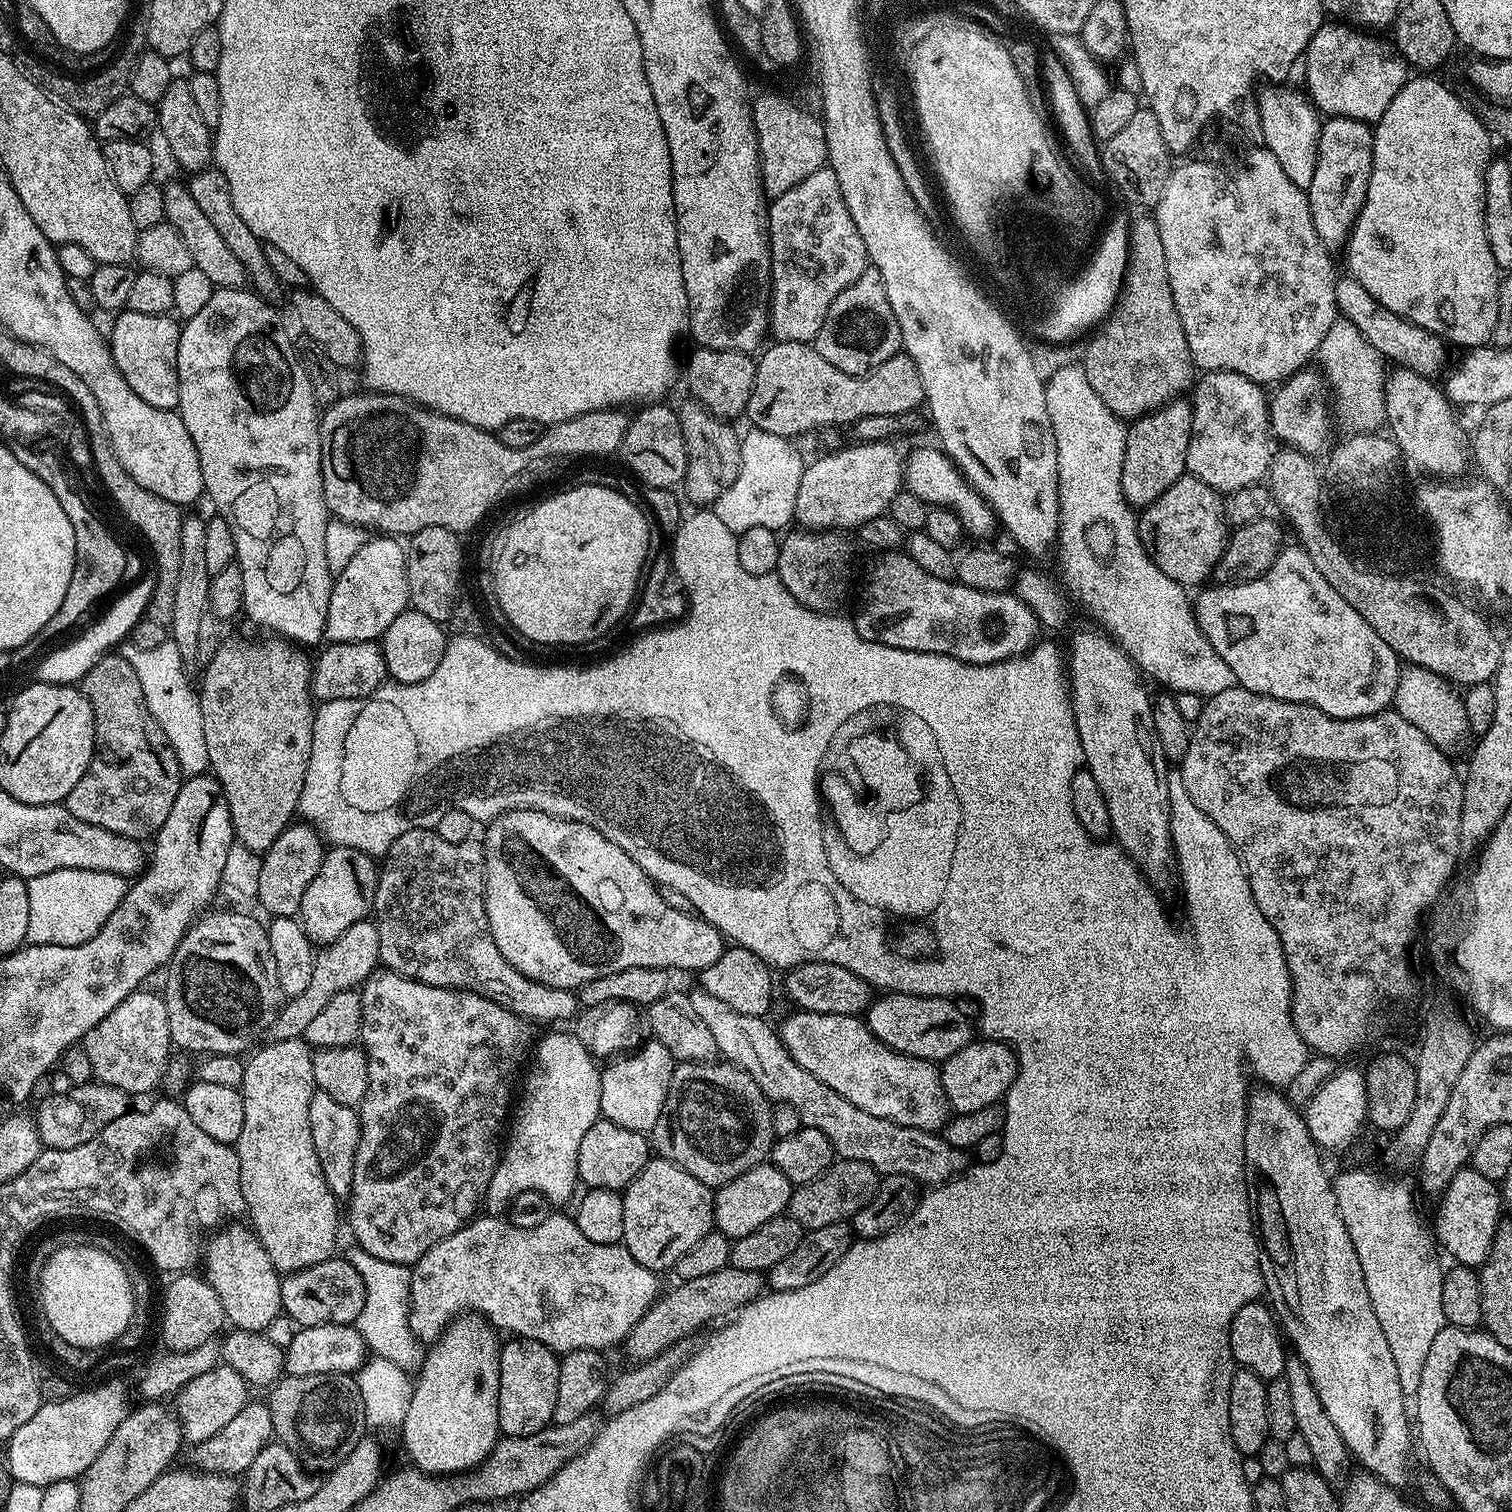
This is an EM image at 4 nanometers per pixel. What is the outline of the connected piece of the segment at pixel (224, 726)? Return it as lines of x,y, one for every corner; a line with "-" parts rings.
286,642
234,643
221,644
207,661
204,689
201,687
198,692
202,706
202,731
206,733
208,767
220,786
223,803
228,806
235,839
252,853
263,854
293,823
300,806
315,722
312,664
300,653
303,651

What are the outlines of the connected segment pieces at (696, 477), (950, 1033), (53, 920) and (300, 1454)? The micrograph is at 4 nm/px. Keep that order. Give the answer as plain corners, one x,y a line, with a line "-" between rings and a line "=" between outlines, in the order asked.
688,398
684,405
679,405
678,415
688,443
688,472
684,475
682,488
696,503
693,505
711,505
720,496
722,486
730,485
738,478
741,433
736,433
725,417
716,416
695,398
=
889,992
884,999
888,1000
873,999
866,1012
866,1023
873,1035
882,1041
887,1048
894,1048
897,1052
901,1052
907,1056
918,1056
921,1060
940,1062
946,1056
958,1054
958,1050
962,1046
970,1043
968,1020
966,1017
960,1016
958,1009
952,1008
953,1001
951,999
921,998
911,996
905,992
=
58,869
28,880
30,894
30,926
26,926
28,944
53,944
54,946
78,946
98,934
98,930
114,914
118,902
126,891
125,877
110,872
89,872
86,869
=
343,1372
305,1376
284,1374
268,1393
266,1403
275,1439
287,1446
309,1470
324,1474
338,1467
352,1447
365,1439
364,1403
351,1375

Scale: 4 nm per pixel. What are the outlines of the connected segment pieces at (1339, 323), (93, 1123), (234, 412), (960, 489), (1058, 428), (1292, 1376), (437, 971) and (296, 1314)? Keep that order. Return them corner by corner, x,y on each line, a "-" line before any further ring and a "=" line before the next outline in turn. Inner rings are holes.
1337,318
1334,326
1330,326
1330,334
1326,334
1326,338
1322,342
1318,353
1319,360
1321,364
1319,367
1326,375
1335,395
1337,392
1342,399
1352,400
1352,416
1364,427
1361,429
1379,429
1376,427
1379,424
1381,427
1386,420
1384,414
1386,361
1378,354
1378,350
1374,350
1374,346
1370,346
1366,342
1366,338
1362,338
1362,334
1358,334
1358,330
1354,330
1354,326
1349,320
=
99,1082
78,1084
65,1096
52,1094
48,1098
36,1116
40,1142
44,1148
70,1150
74,1146
82,1146
82,1142
90,1142
90,1138
94,1138
106,1126
110,1126
114,1118
122,1118
130,1110
129,1093
123,1092
118,1086
=
217,288
216,293
206,302
206,307
194,318
183,321
178,346
178,398
179,414
194,446
198,450
198,462
204,479
203,491
208,492
215,511
230,526
236,547
235,563
242,570
242,590
244,591
243,615
249,616
260,628
277,632
277,637
296,646
316,644
324,640
326,614
330,606
330,594
334,573
326,562
326,526
330,523
330,513
324,501
324,483
320,469
320,417
310,382
296,356
293,341
288,341
280,320
271,303
263,296
244,288
=
939,447
920,448
906,464
907,491
918,494
930,506
936,504
940,508
953,508
958,519
964,523
964,528
972,536
988,536
998,528
996,513
990,505
969,486
961,475
960,469
952,463
949,456
944,455
=
1079,363
1062,365
1052,377
1050,375
1047,377
1044,389
1046,390
1046,410
1050,410
1050,422
1054,426
1054,438
1058,446
1058,502
1060,503
1058,552
1060,548
1060,558
1064,562
1064,576
1068,579
1069,586
1080,595
1081,600
1092,611
1093,616
1104,624
1102,625
1103,629
1114,637
1126,655
1136,661
1137,668
1145,677
1153,676
1154,679
1164,683
1164,686
1173,693
1198,694
1205,698
1214,694
1222,694
1222,690
1230,690
1236,684
1234,674
1230,670
1230,666
1226,666
1226,662
1222,662
1222,658
1218,658
1218,650
1214,650
1214,646
1210,646
1210,642
1202,634
1196,621
1193,601
1188,601
1189,589
1174,582
1174,578
1166,578
1166,574
1162,574
1162,570
1158,570
1158,566
1154,566
1154,562
1148,557
1140,541
1140,534
1136,530
1137,513
1122,494
1122,462
1128,437
1125,421
1121,417
1115,416
1110,410
1110,406
1106,406
1106,402
1102,402
1102,398
1098,398
1098,394
1094,394
1094,389
1090,387
1090,382
1086,382
1086,374
=
1298,1358
1289,1359
1284,1365
1283,1379
1287,1380
1290,1386
1296,1435
1310,1445
1310,1451
1313,1454
1311,1467
1332,1489
1347,1489
1354,1475
1352,1453
1349,1452
1346,1442
1342,1442
1342,1434
1338,1434
1334,1422
1330,1422
1330,1414
1326,1414
1326,1406
1322,1406
1322,1398
1318,1398
1318,1390
1314,1390
1306,1366
=
415,828
406,830
402,838
398,838
390,846
388,853
382,857
382,863
378,868
376,878
376,893
371,911
374,913
374,923
378,930
378,942
380,943
380,964
389,972
396,972
399,976
405,976
410,980
417,980
430,986
439,988
450,988
457,992
472,992
474,995
484,996
487,1000
493,1000
496,1004
501,1004
503,1008
520,1017
525,1022
537,1020
540,1024
552,1024
555,1020
568,1020
578,1009
578,996
575,991
567,988
555,988
539,984
537,980
526,978
506,958
502,958
502,950
494,942
490,934
490,926
486,918
486,902
484,901
484,846
479,839
473,838
466,842
445,842
438,838
438,834
430,828
=
333,1258
300,1272
287,1273
280,1282
280,1306
300,1328
323,1324
355,1325
366,1298
362,1276
346,1258

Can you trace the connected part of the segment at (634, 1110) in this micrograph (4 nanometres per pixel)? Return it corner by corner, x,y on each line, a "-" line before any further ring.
655,1042
645,1043
639,1050
617,1059
607,1069
600,1073
600,1114
601,1117
618,1126
626,1126
626,1130
634,1130
645,1134
651,1133
652,1128
658,1122
658,1114
662,1114
662,1106
666,1102
668,1087
672,1081
672,1070
674,1061
670,1050
666,1046

